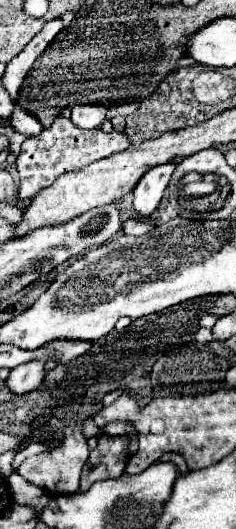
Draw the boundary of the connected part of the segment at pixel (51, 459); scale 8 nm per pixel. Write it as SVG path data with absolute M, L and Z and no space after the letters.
M77 423L65 429L63 439L55 449L35 457L27 457L19 467L19 475L31 485L41 487L51 495L71 495L79 491L79 477L87 457L89 457L89 447L87 447L87 437L83 435L83 423Z

